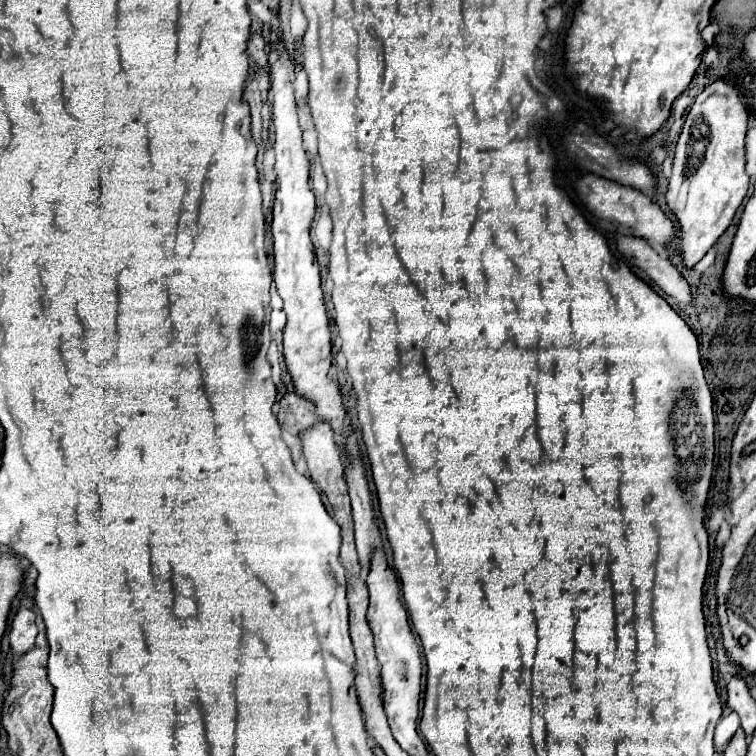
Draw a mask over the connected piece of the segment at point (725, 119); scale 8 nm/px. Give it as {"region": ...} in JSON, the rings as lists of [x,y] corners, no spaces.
{"region":[[[725,81],[709,85],[693,103],[675,147],[673,173],[665,193],[667,207],[677,217],[679,243],[675,251],[685,269],[693,269],[731,225],[749,189],[745,173],[747,111],[735,87]]]}

